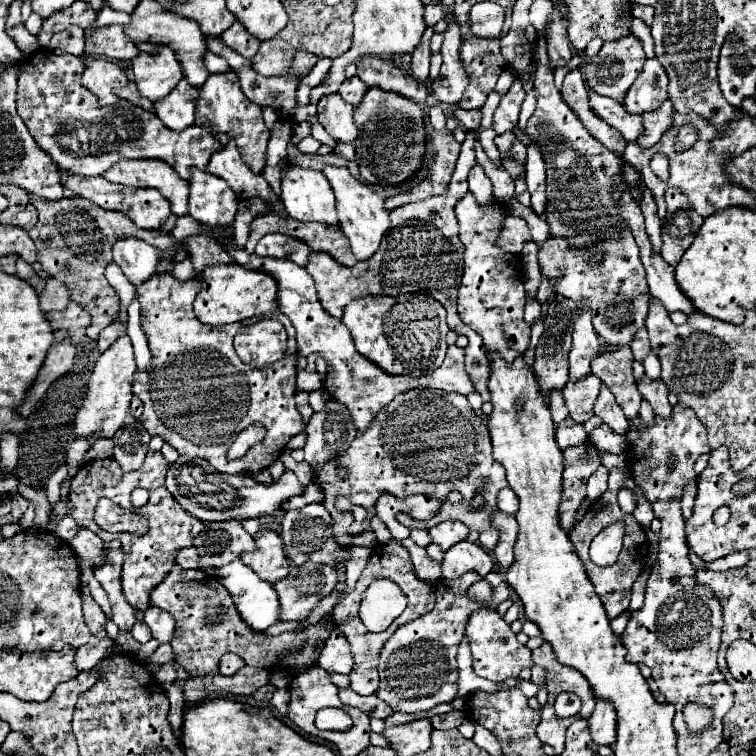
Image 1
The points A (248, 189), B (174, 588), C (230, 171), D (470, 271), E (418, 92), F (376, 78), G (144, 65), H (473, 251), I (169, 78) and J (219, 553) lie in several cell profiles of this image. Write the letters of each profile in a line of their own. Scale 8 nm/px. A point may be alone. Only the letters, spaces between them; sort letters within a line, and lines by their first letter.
A C
B
D H
E F
G I
J

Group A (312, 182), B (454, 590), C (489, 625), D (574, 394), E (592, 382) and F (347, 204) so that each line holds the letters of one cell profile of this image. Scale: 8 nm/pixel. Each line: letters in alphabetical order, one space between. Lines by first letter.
A
B
C
D E
F

